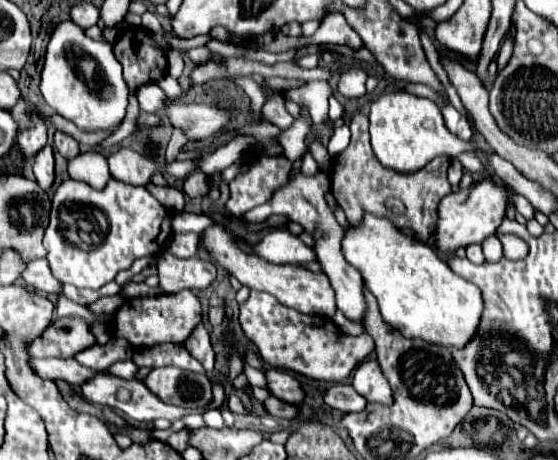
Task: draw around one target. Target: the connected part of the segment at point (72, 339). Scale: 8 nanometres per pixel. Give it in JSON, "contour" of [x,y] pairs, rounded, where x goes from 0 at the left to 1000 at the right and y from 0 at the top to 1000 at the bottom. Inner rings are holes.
{"contour":[[[104,689],[82,720],[57,741],[57,776],[133,776],[172,746],[172,733],[147,689]]]}

